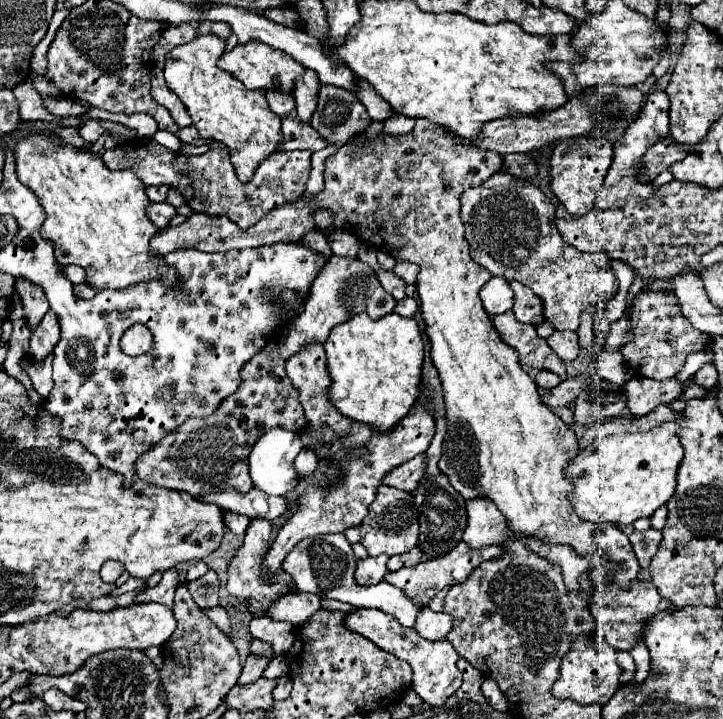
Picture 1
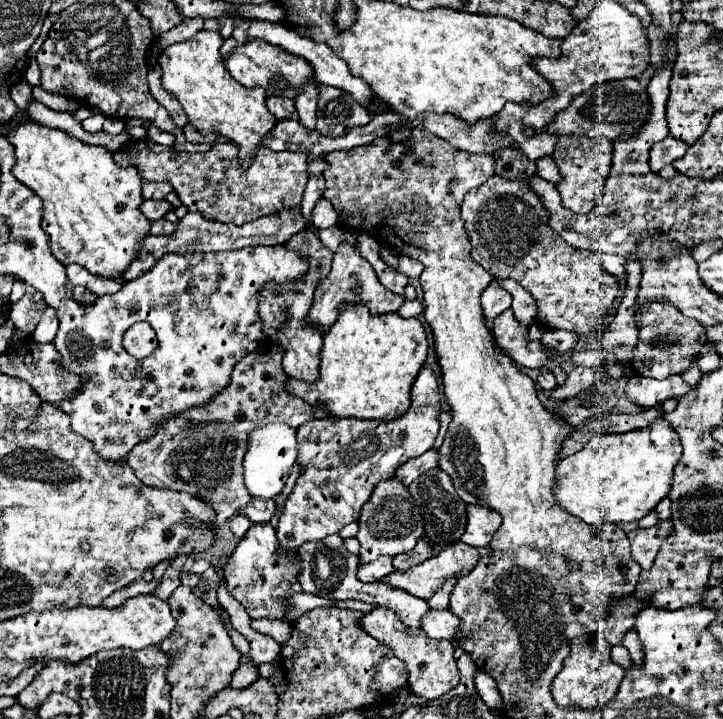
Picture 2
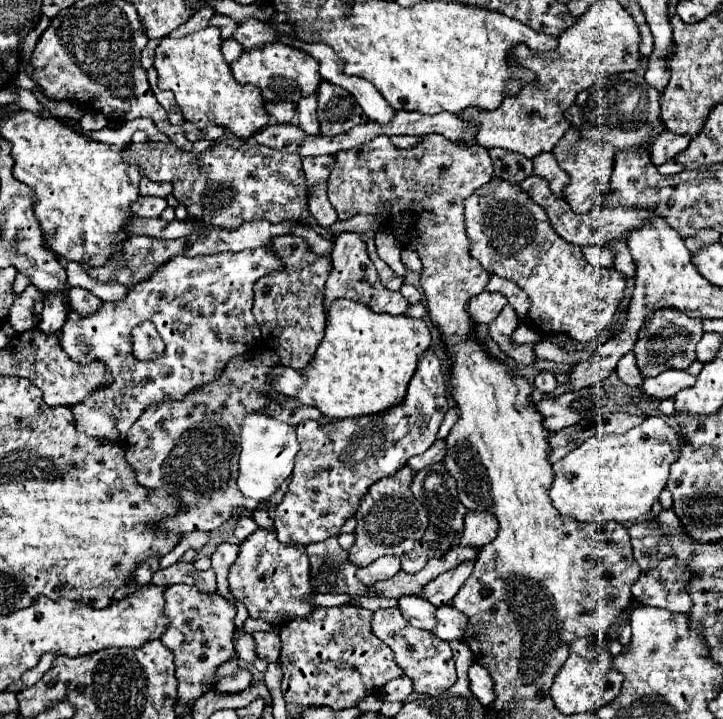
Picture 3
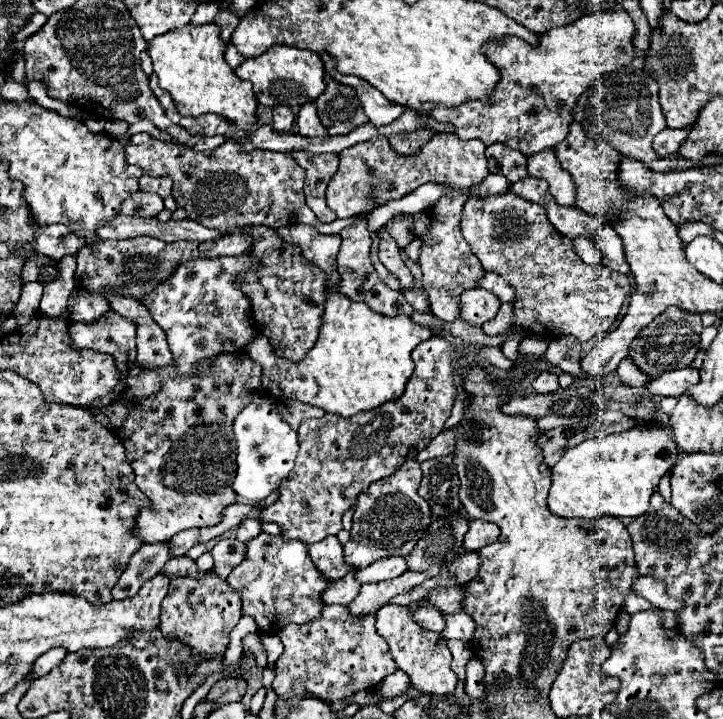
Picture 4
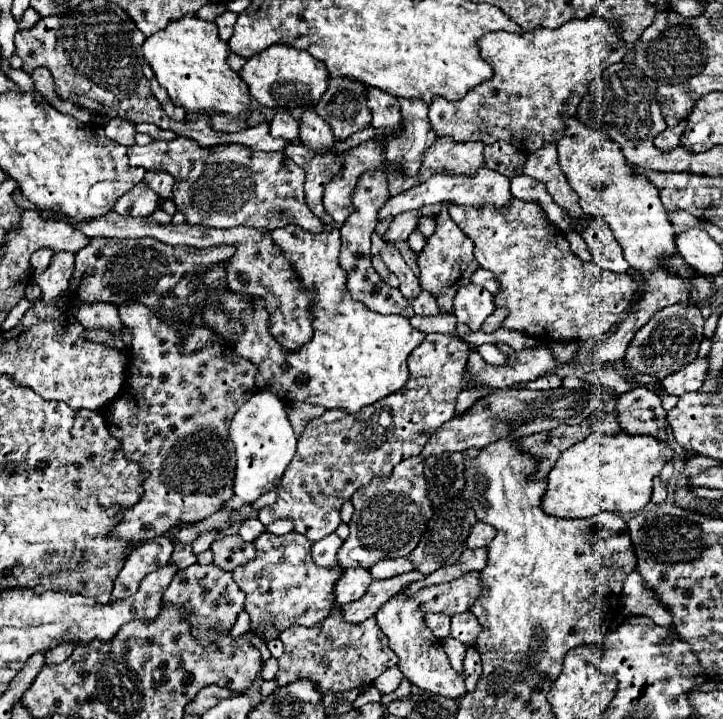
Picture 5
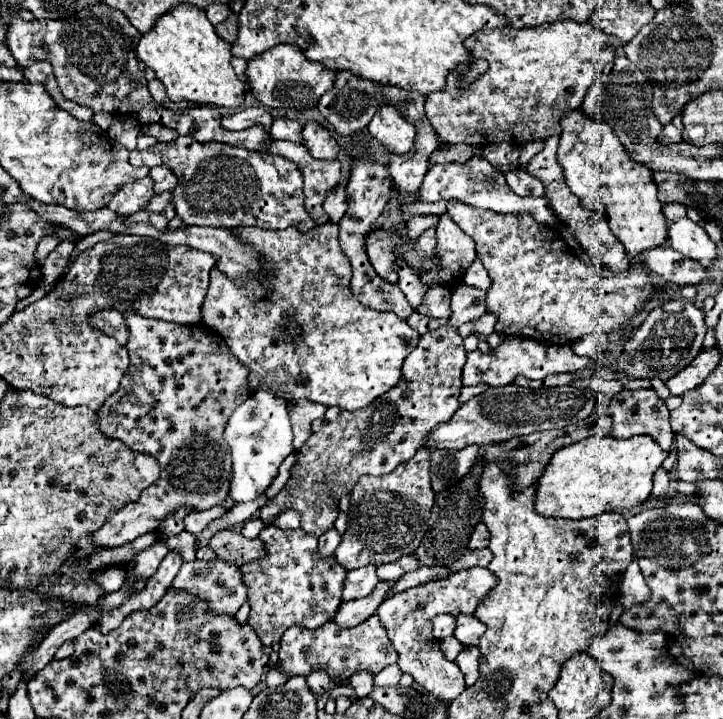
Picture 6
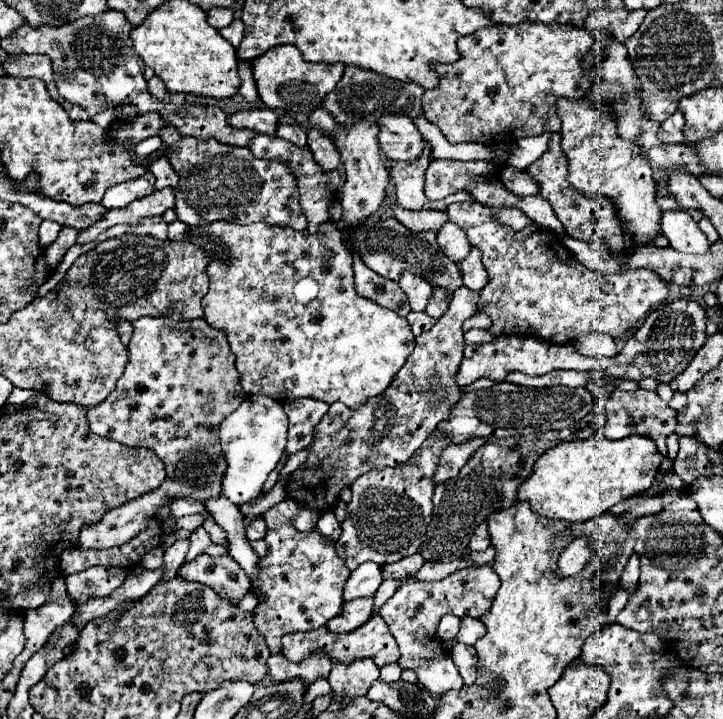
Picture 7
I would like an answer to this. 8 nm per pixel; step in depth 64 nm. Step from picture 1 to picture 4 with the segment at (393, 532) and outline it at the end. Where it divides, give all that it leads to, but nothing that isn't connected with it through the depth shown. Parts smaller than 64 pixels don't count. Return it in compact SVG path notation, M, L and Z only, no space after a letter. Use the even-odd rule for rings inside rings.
M406 460L392 476L376 480L356 500L356 512L350 530L350 542L344 544L344 562L354 568L366 568L384 556L406 556L430 526L430 506L418 494L422 482L420 464Z

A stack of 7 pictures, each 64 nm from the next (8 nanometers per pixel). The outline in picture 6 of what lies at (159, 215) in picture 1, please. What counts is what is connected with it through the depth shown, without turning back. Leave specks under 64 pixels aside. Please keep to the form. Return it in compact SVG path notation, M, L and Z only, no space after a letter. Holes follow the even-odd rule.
M146 176L144 182L132 182L132 184L126 184L124 188L118 188L110 202L108 202L108 208L112 212L118 212L122 216L130 216L134 212L138 212L154 194L152 190L152 180Z

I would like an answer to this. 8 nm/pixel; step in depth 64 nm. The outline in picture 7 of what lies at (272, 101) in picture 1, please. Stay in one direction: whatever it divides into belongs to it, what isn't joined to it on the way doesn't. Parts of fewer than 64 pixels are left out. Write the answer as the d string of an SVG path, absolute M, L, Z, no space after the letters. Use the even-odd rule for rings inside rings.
M278 126L276 136L282 140L288 140L300 148L306 148L306 132L296 128L296 126Z

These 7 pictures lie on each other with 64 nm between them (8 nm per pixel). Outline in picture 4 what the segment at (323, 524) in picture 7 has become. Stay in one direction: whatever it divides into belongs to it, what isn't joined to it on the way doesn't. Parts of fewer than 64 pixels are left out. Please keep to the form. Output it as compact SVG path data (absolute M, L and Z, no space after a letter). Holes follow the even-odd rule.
M328 536L316 544L310 544L308 554L310 554L312 562L316 564L316 568L320 568L320 572L324 572L324 576L328 576L330 582L338 580L340 576L344 576L344 572L350 570L344 564L342 544L338 542L336 536Z

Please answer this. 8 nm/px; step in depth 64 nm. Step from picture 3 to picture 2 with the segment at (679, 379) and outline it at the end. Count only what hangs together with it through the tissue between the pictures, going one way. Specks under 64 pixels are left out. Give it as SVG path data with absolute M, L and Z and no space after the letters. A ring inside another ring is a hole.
M634 374L628 384L626 384L626 394L628 398L642 406L642 408L652 408L656 404L666 402L668 398L676 398L682 396L684 392L688 392L688 384L682 380L680 374L672 374L664 380L654 380L654 378L638 378L638 374Z

